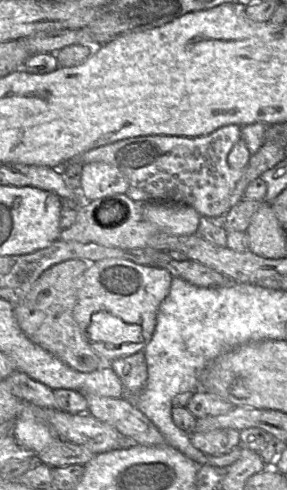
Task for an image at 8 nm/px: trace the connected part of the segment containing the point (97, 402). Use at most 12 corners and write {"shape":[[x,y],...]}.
{"shape":[[83,395],[90,415],[133,443],[167,444],[128,398]]}

